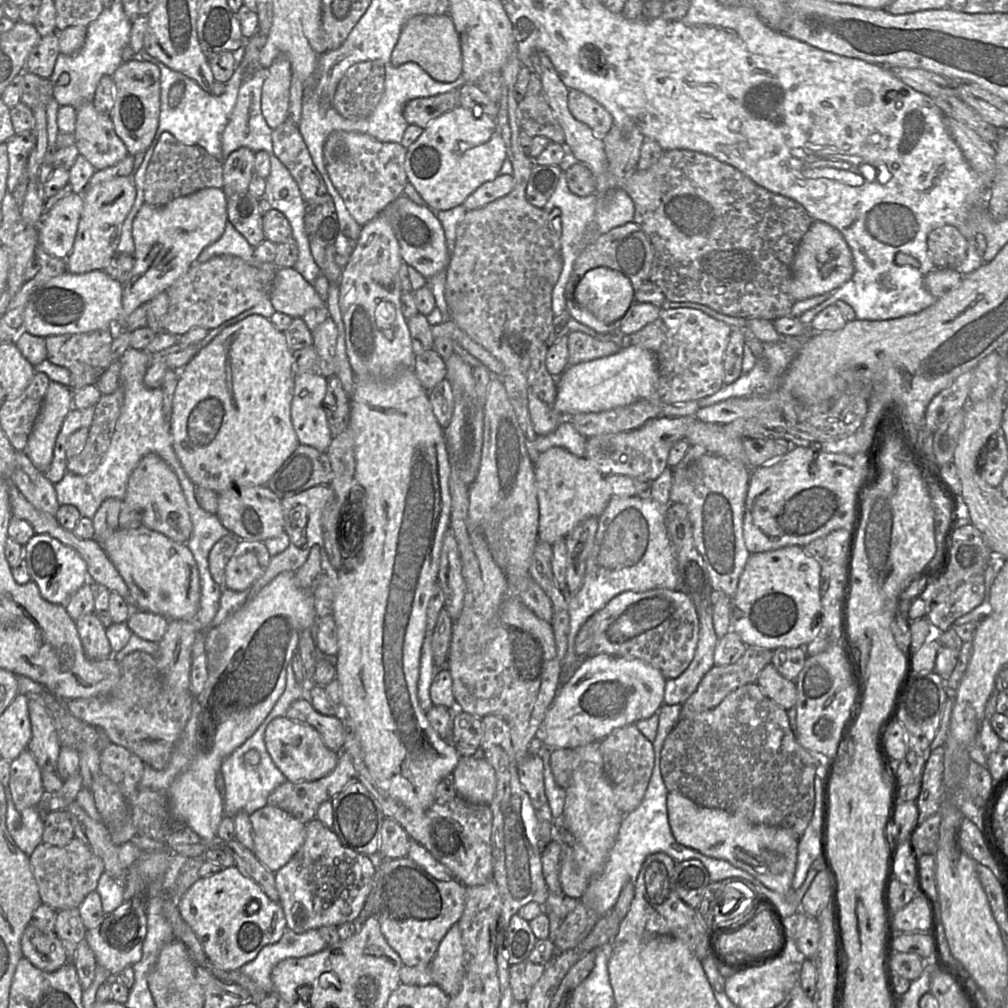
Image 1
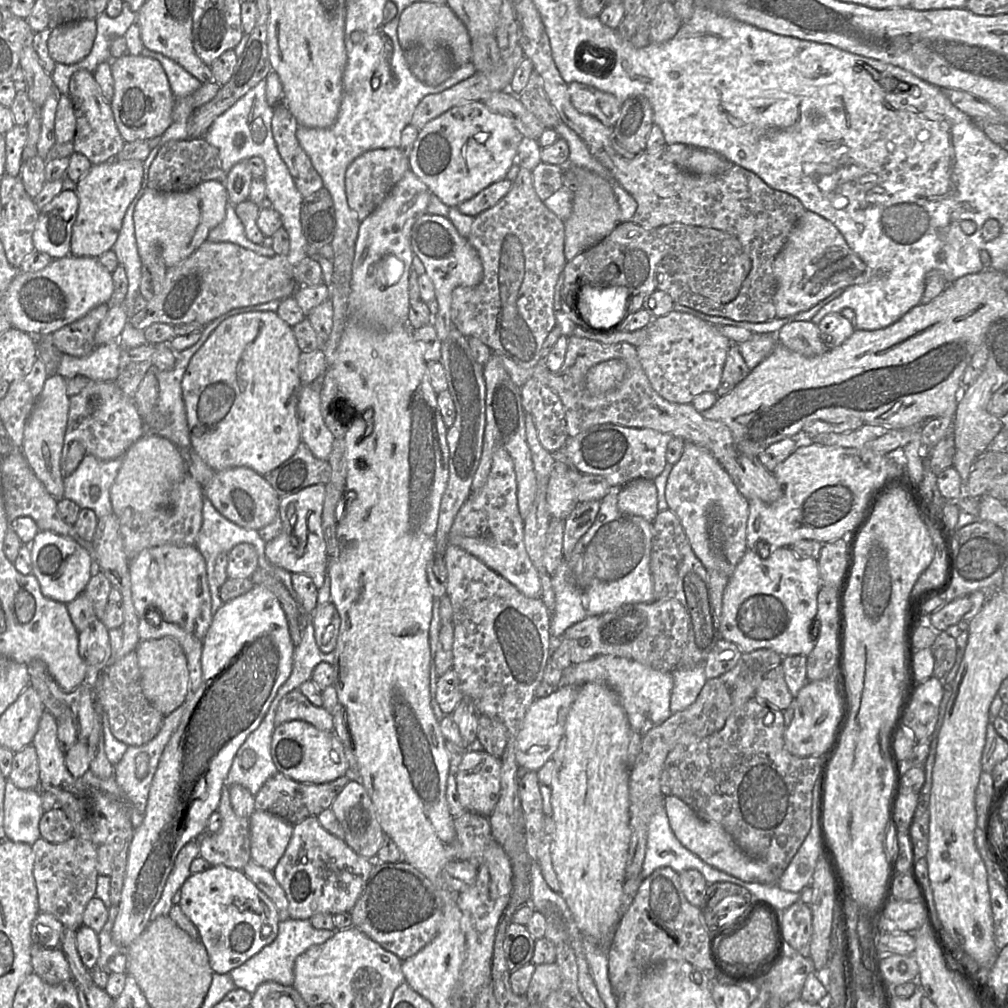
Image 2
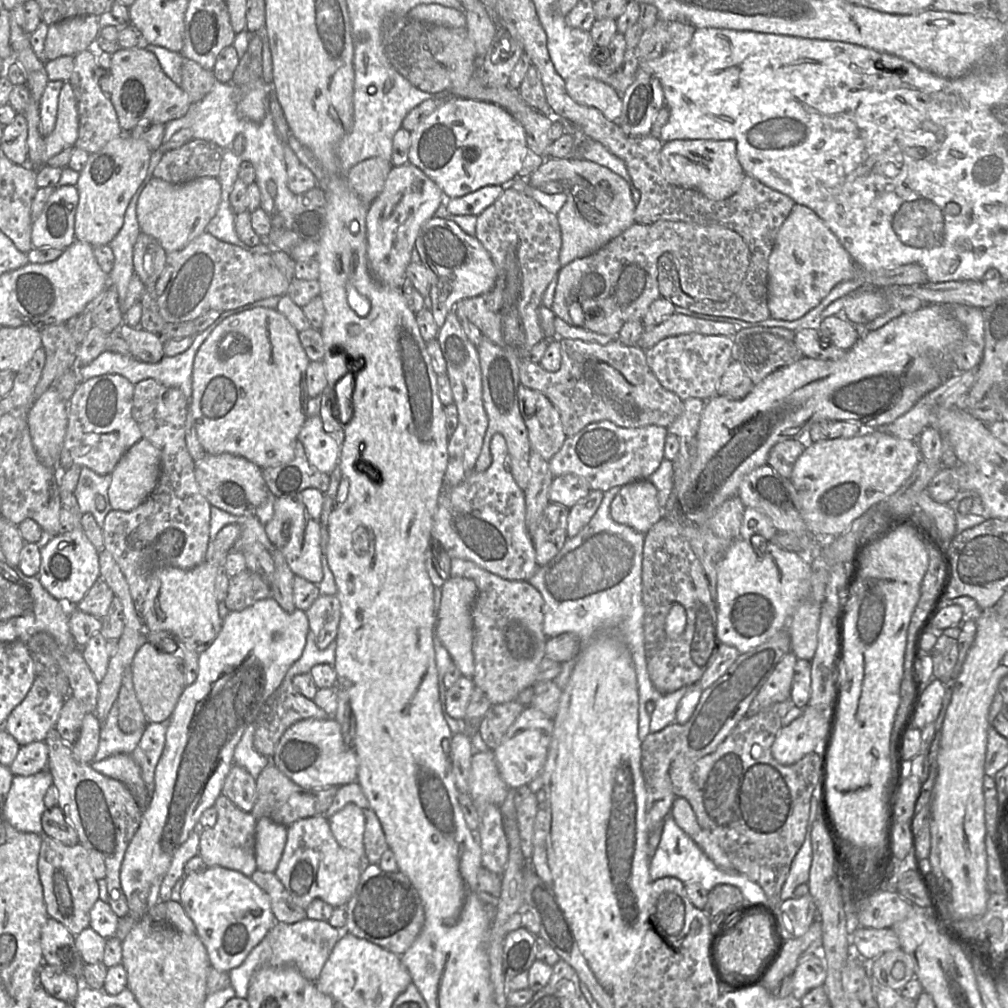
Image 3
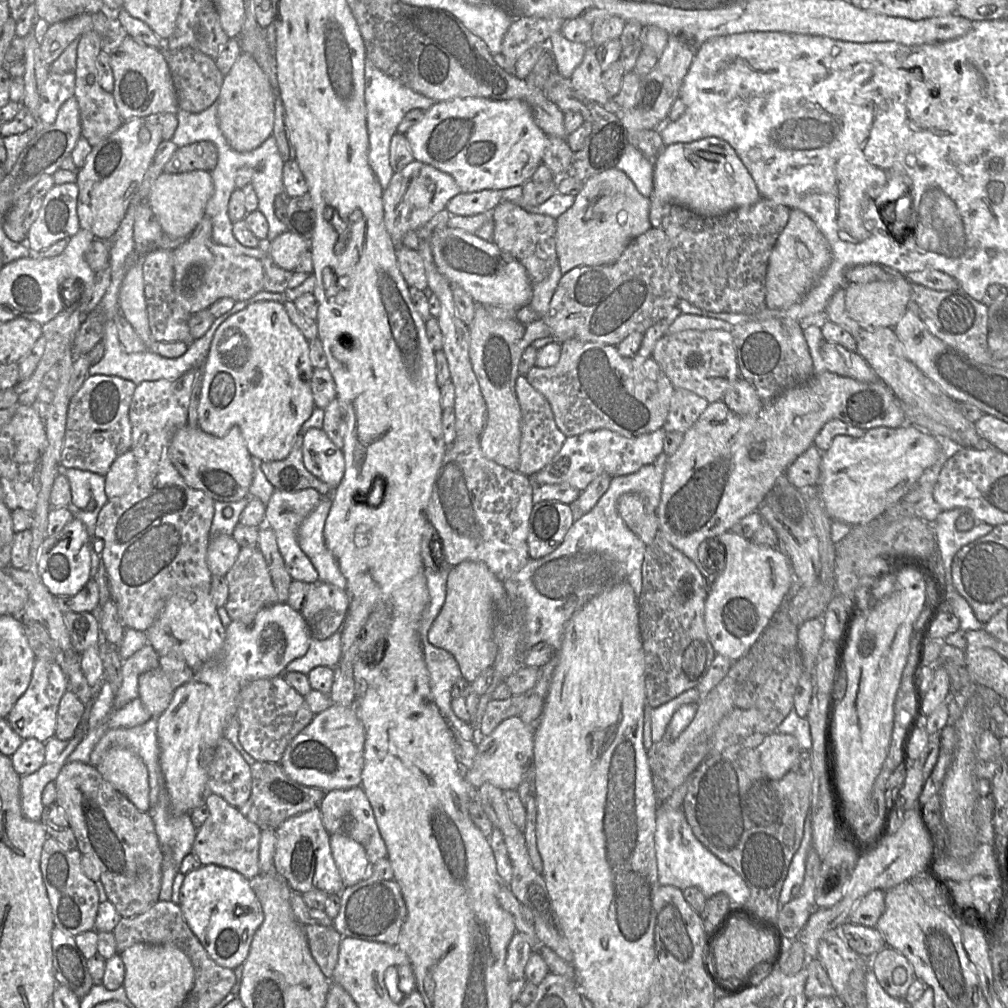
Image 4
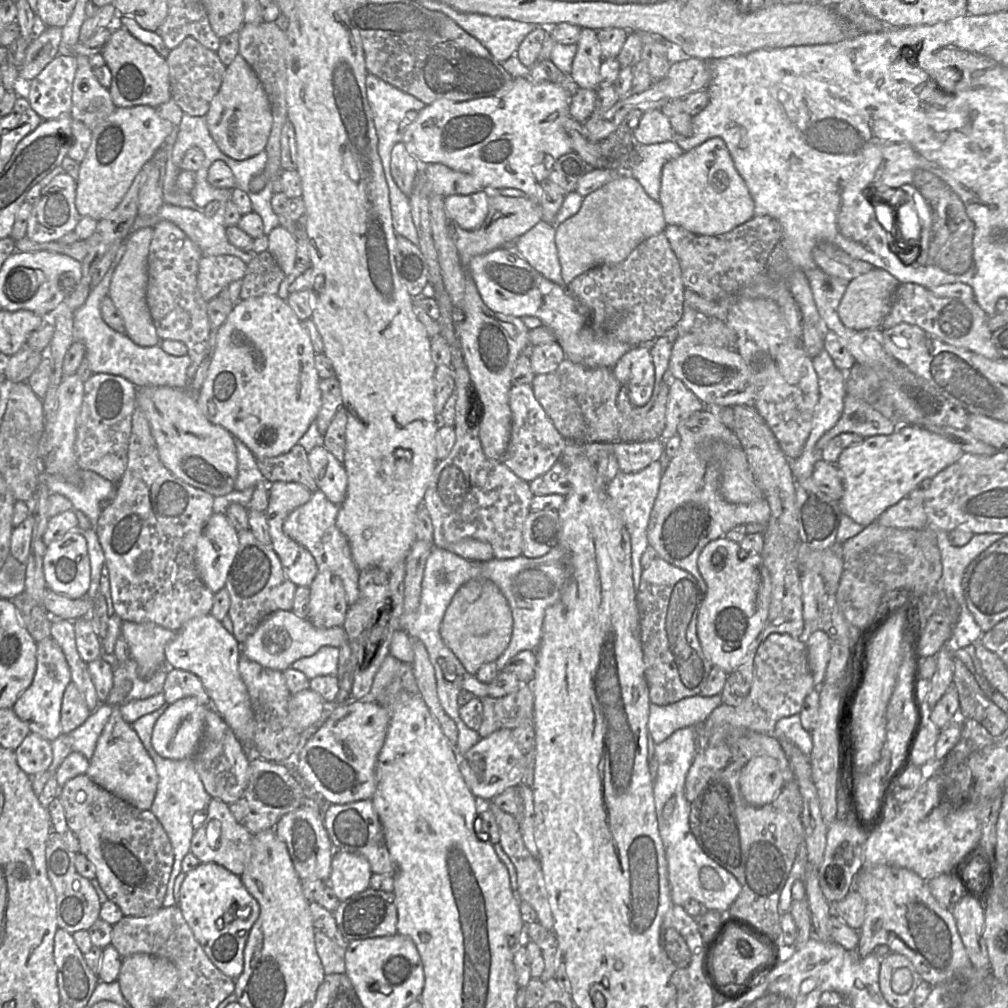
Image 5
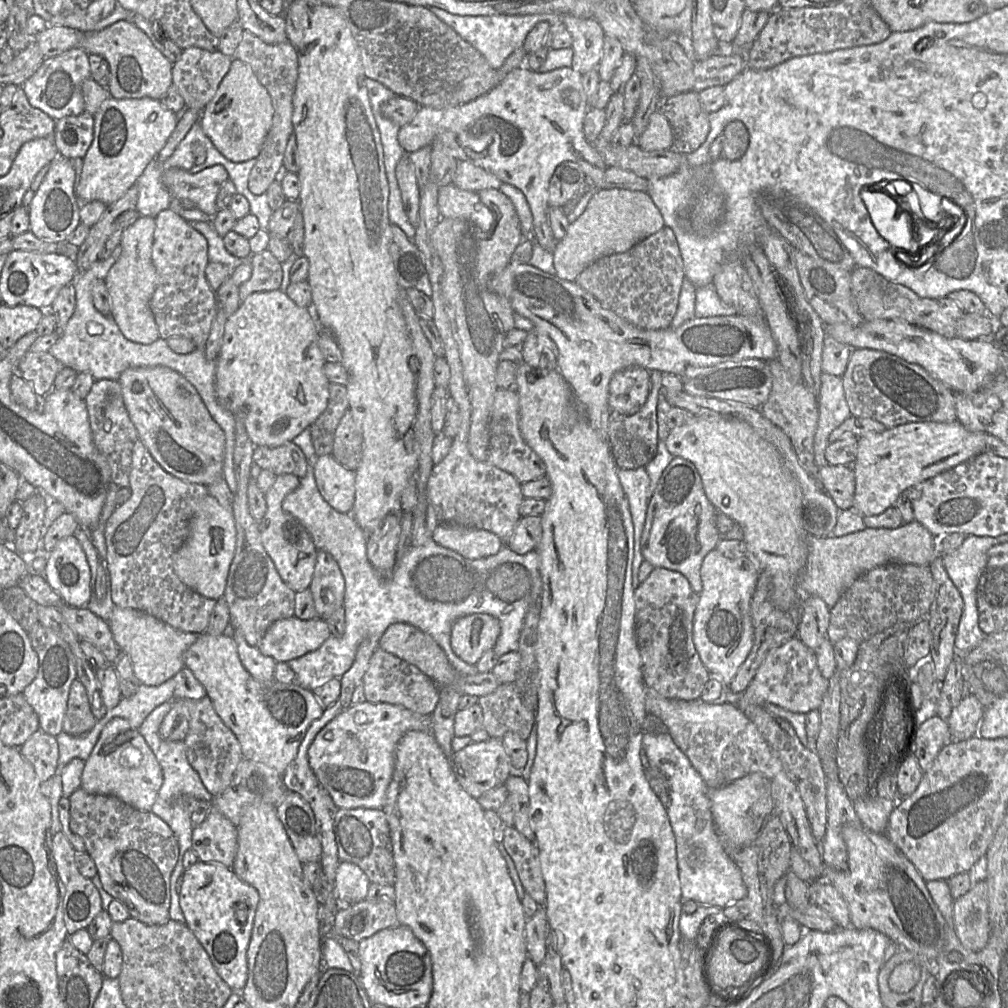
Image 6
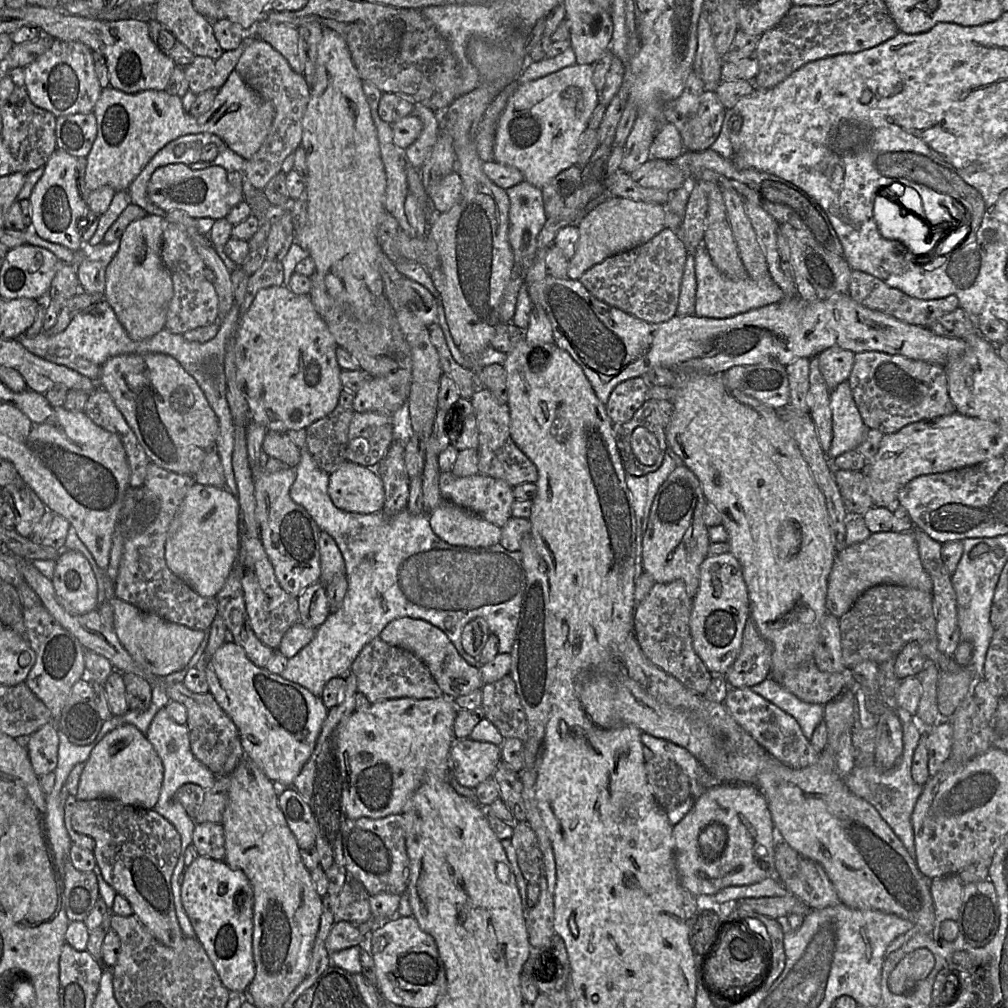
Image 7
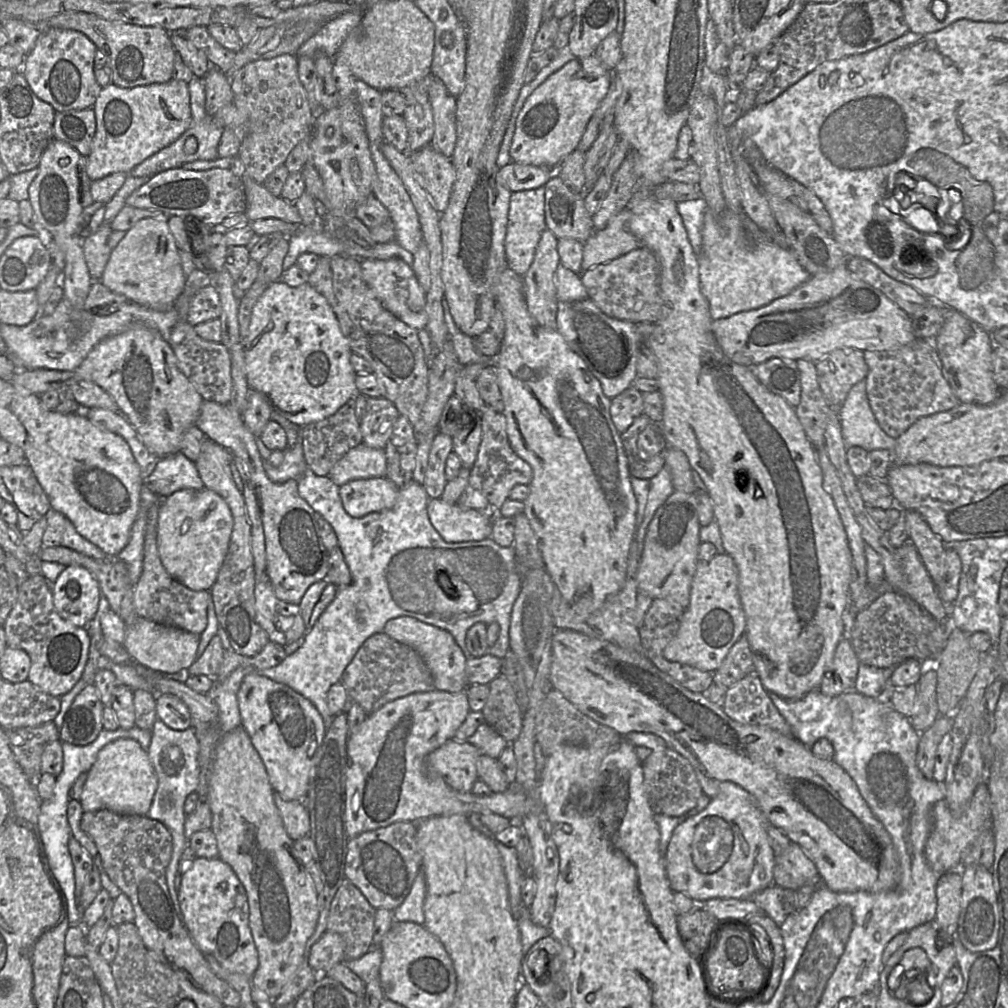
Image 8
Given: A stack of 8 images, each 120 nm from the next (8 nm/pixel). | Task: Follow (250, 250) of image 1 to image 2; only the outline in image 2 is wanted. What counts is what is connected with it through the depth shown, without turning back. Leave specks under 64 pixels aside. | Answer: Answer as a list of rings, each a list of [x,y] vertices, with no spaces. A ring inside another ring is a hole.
[[[231,203],[228,205],[225,219],[210,231],[207,241],[233,243],[266,257],[276,255],[272,247],[267,248],[262,244],[254,244],[246,237],[243,224],[236,214],[235,206]]]

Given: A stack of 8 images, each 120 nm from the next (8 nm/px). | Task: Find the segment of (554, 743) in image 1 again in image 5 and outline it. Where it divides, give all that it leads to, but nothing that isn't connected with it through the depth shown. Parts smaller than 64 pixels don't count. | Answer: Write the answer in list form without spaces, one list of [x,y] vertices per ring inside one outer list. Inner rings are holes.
[[[503,728],[485,738],[480,738],[463,755],[458,755],[458,766],[477,801],[492,801],[507,788],[521,785],[528,767],[528,756],[520,750],[512,737],[511,730]]]

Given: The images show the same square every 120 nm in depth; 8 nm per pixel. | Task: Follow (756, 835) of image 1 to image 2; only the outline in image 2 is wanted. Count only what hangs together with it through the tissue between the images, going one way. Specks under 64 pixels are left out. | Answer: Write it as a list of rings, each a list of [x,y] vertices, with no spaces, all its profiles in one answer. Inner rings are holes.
[[[674,795],[664,797],[669,825],[680,843],[710,866],[749,883],[775,883],[775,873],[764,861],[746,855],[719,824],[701,819],[692,808]]]

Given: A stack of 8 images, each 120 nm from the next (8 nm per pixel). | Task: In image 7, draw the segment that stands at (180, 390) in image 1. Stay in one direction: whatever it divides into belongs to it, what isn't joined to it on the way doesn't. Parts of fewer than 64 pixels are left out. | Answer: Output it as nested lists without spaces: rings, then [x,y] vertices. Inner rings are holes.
[[[285,285],[272,286],[260,289],[257,292],[247,312],[239,320],[238,326],[234,334],[237,382],[248,403],[249,420],[261,424],[265,427],[267,431],[286,433],[288,430],[306,429],[315,421],[331,413],[337,406],[340,393],[344,388],[340,380],[340,373],[342,369],[339,366],[336,357],[337,347],[338,345],[334,336],[329,331],[324,320],[315,310],[308,294],[295,294]]]

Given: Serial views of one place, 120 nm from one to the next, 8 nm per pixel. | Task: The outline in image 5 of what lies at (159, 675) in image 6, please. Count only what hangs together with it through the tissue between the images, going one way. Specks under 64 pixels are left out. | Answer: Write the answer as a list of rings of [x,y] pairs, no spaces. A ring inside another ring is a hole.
[[[122,621],[121,637],[129,647],[129,655],[137,664],[141,679],[151,678],[166,665],[165,648],[176,632],[155,623]]]

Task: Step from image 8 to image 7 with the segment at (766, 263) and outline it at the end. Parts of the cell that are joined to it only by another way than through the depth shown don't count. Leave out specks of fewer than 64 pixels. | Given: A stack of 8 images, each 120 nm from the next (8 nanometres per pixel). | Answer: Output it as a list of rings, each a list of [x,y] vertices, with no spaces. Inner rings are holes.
[[[703,243],[693,252],[693,257],[696,278],[694,313],[699,317],[728,318],[785,298],[783,290],[770,274],[761,279],[748,276],[741,280],[733,280],[724,275],[713,263]]]

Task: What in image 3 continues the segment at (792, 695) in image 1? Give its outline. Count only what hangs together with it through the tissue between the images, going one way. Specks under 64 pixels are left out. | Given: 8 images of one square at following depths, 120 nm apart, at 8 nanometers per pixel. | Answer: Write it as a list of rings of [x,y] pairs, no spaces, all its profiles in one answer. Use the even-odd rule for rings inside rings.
[[[792,651],[781,658],[754,697],[747,716],[754,715],[762,709],[768,709],[771,705],[790,698],[794,666],[797,659]]]

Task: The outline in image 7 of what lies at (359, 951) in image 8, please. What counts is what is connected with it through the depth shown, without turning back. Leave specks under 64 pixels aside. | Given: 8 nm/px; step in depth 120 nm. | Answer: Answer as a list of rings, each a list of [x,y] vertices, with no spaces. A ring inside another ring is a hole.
[[[348,879],[335,903],[334,922],[363,923],[368,921],[372,917],[369,897],[360,883]]]

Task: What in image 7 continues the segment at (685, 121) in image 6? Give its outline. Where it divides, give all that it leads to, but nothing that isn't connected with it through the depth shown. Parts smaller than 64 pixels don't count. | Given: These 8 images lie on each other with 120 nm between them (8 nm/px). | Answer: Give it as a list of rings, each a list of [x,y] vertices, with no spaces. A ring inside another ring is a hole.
[[[706,89],[700,106],[690,119],[687,131],[680,133],[685,151],[700,152],[710,148],[719,136],[726,108],[719,101],[714,89]]]

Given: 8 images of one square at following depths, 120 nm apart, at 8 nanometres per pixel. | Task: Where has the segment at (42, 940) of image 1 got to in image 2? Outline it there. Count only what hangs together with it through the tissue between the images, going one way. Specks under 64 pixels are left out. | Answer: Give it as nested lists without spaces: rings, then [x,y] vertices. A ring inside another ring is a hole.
[[[32,943],[31,963],[34,972],[50,985],[72,979],[68,960],[60,948],[46,948]]]

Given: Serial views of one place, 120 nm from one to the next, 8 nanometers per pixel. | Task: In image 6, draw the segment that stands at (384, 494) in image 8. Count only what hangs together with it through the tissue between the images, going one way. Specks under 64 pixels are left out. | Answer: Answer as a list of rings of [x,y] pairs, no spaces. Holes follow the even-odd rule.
[[[331,455],[317,458],[313,468],[323,499],[336,511],[351,514],[355,502],[355,472],[346,469]]]

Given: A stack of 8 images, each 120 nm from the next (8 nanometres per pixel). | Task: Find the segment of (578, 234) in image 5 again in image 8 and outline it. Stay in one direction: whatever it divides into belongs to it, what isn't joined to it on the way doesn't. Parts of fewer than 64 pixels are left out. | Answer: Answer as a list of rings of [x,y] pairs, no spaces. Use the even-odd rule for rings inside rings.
[[[623,209],[607,226],[595,230],[583,244],[581,273],[644,247],[628,229],[629,212]]]

